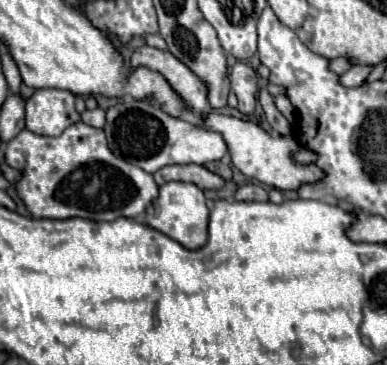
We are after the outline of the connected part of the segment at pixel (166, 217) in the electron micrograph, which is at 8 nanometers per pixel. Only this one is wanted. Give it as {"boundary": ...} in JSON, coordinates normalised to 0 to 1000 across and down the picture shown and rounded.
{"boundary":[[[434,499],[413,510],[408,542],[398,548],[393,586],[377,586],[372,614],[439,647],[444,658],[465,663],[486,685],[512,685],[537,658],[537,559],[522,515],[506,515],[506,504],[465,504],[465,499]]]}

